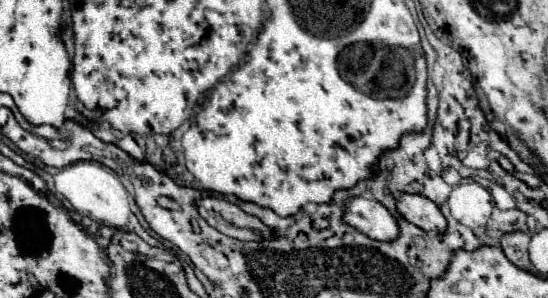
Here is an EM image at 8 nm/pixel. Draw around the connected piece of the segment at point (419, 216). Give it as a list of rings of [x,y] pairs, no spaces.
[[[400,194],[396,198],[396,210],[424,232],[446,232],[446,218],[438,206],[420,194]]]

